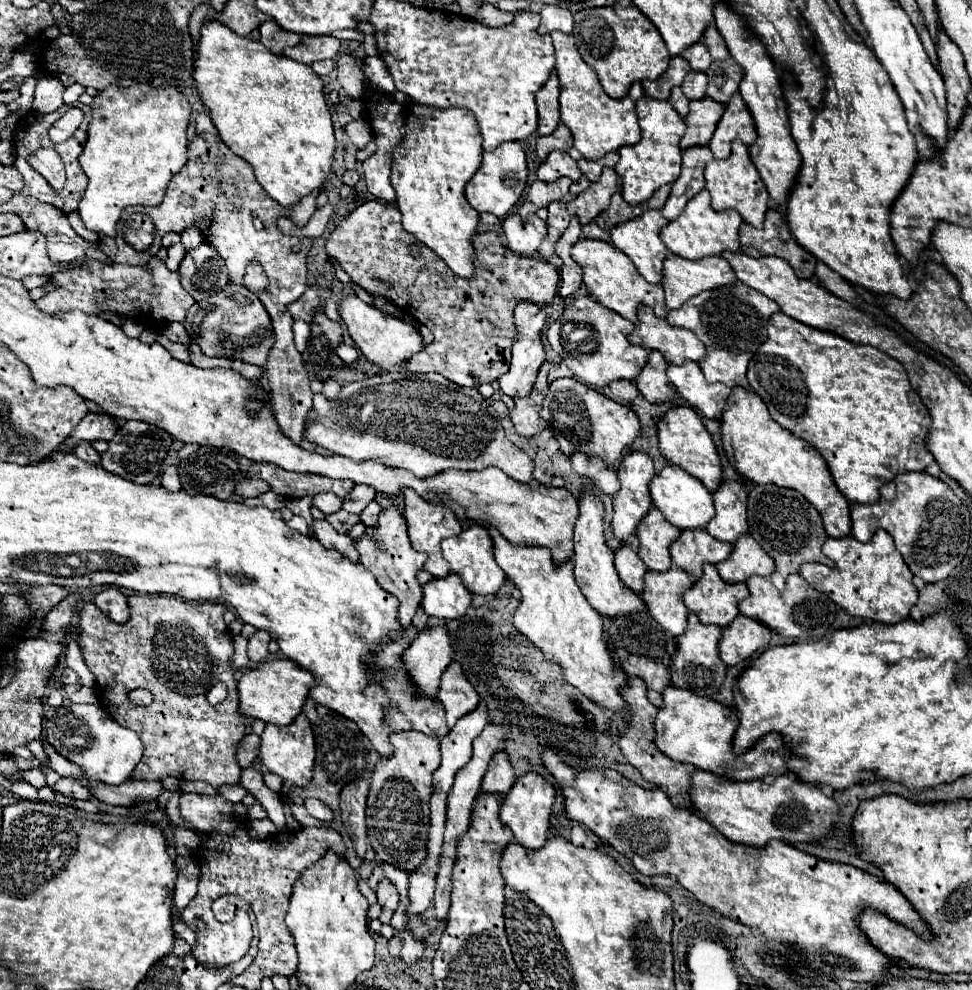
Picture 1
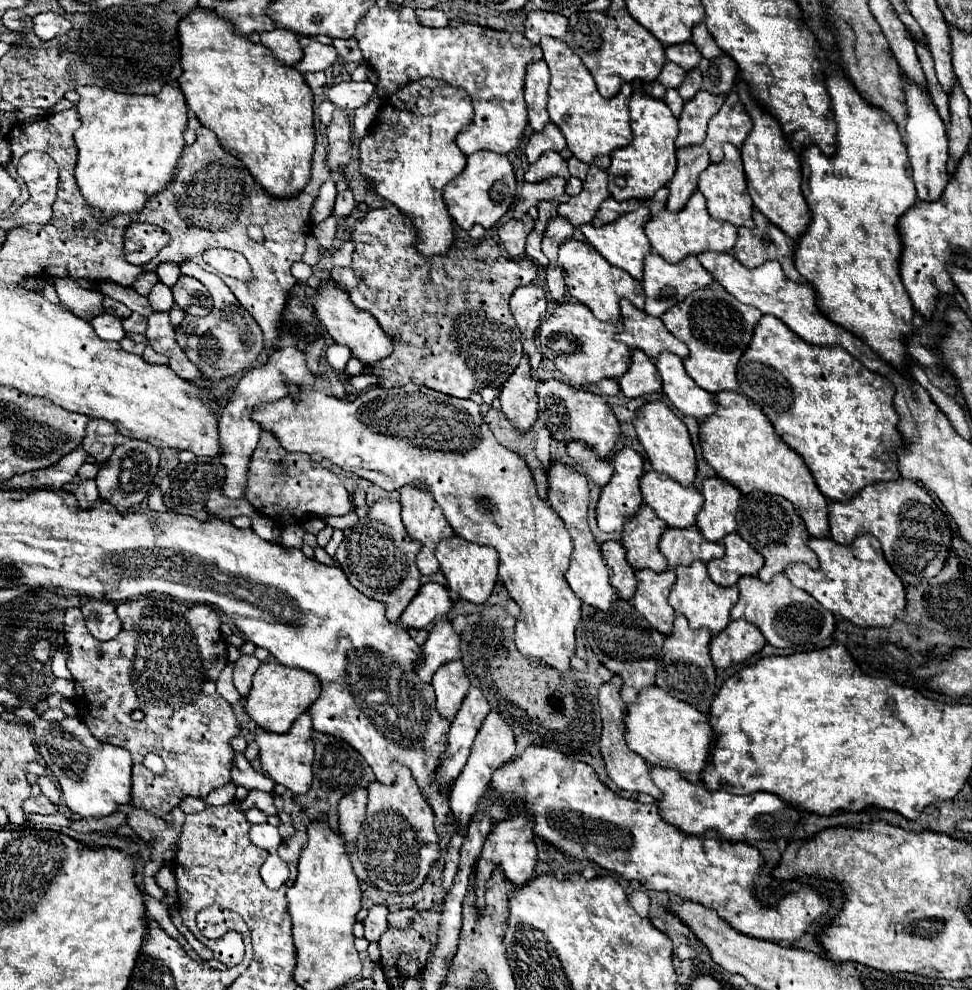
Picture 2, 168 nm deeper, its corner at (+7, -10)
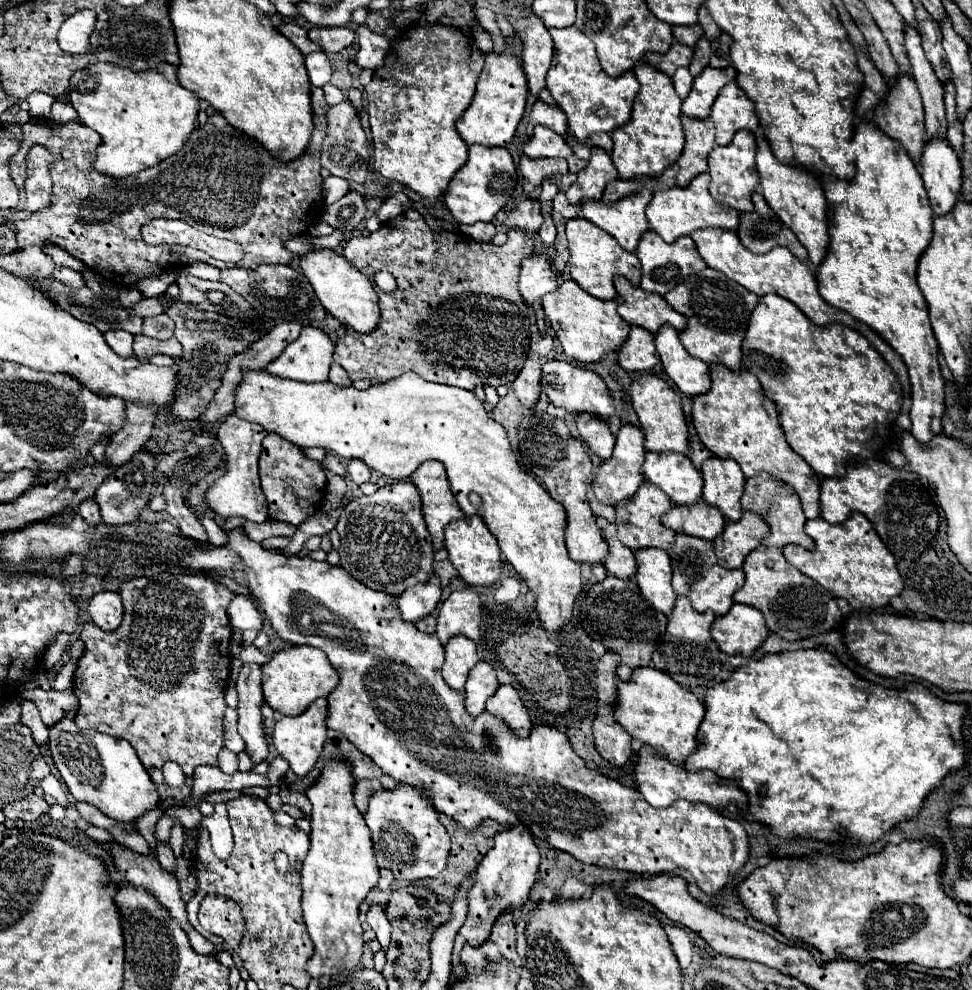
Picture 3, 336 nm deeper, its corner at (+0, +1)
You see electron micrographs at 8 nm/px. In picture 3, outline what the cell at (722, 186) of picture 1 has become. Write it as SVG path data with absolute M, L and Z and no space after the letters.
M740 130L734 134L734 140L728 146L716 146L708 154L708 172L712 176L710 182L710 196L730 206L738 212L752 212L752 192L758 186L758 168L756 168L756 138L750 130Z

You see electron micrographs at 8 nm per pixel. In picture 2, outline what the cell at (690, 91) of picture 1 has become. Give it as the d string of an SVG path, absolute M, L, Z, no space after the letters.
M691 69L687 73L687 77L685 77L685 81L677 87L677 91L679 91L679 95L681 95L683 101L693 99L699 89L701 89L701 71L699 69Z

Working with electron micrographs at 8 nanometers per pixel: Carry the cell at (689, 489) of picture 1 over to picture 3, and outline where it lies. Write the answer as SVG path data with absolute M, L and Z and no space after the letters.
M646 452L642 472L646 480L662 488L674 504L694 504L702 500L702 476L684 454Z

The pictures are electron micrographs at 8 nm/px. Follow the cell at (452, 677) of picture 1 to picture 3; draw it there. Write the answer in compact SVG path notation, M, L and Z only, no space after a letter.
M452 636L446 644L446 662L442 668L442 676L446 684L454 690L464 690L464 682L468 672L478 664L476 644L466 636Z

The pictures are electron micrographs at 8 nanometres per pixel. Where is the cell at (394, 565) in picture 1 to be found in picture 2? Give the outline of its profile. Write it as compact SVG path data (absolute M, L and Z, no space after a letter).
M389 497L379 499L355 527L343 531L345 539L337 549L335 559L339 567L347 573L351 585L359 589L363 595L373 599L383 599L387 603L387 619L391 623L399 623L401 613L407 609L411 599L417 595L421 581L419 569L415 563L415 555L419 551L419 543L415 543L401 521L401 505Z

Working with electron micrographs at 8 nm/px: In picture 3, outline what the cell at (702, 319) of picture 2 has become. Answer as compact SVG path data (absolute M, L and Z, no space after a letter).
M706 268L698 274L690 274L684 282L666 292L666 302L688 318L686 328L680 332L680 342L690 356L704 360L706 364L722 362L732 370L740 368L742 340L748 328L750 314L758 304L758 296L744 286L736 284L718 270Z

